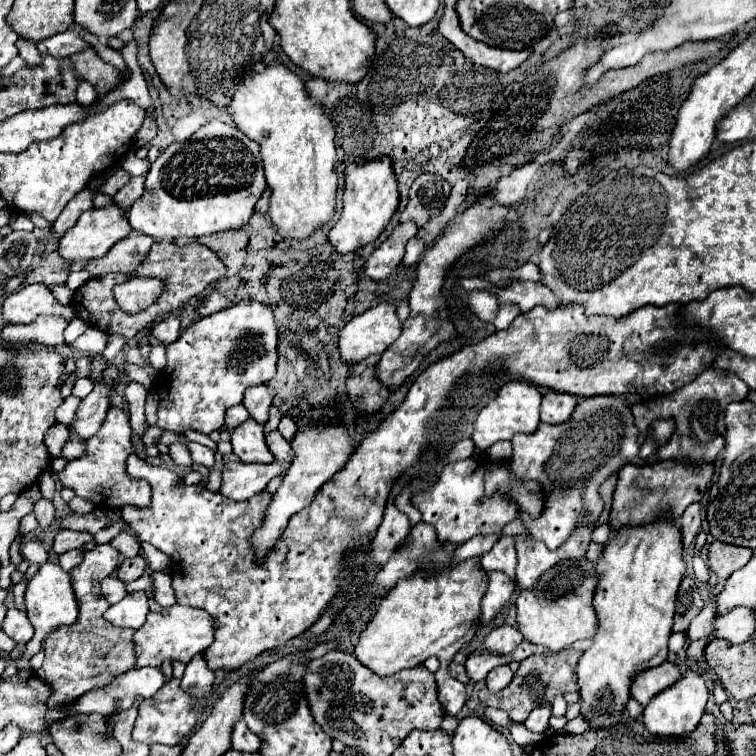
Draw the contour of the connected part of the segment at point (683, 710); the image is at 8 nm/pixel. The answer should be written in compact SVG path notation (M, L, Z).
M688 669L680 675L680 679L676 683L672 683L668 689L664 689L652 697L652 701L644 707L642 719L644 719L644 725L648 727L648 731L652 731L654 735L684 735L700 723L706 701L708 701L706 681L698 673Z

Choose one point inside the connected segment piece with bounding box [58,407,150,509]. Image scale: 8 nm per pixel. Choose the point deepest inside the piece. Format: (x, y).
(100, 476)

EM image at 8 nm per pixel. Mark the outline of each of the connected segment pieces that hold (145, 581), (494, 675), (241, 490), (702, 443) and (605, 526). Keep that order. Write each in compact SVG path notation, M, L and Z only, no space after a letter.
M144 575L144 577L140 577L140 579L132 581L132 583L128 583L126 589L128 589L128 593L132 593L132 591L144 591L144 593L148 595L148 599L150 599L152 609L154 609L154 605L156 605L156 611L160 609L160 605L154 601L154 593L152 593L152 577Z
M502 665L502 667L496 667L496 669L492 669L490 673L488 673L488 677L486 677L486 687L490 689L490 693L498 693L498 691L502 691L510 681L512 681L512 671L510 671L510 667L508 665Z
M230 461L224 465L224 481L220 493L234 501L246 501L252 495L266 489L268 481L286 471L286 465L274 461L268 465L262 463L240 463Z
M706 369L692 383L684 385L680 391L676 391L672 395L658 397L654 401L648 401L646 405L644 403L632 405L632 413L636 413L638 427L640 427L640 423L654 421L660 417L662 419L674 417L676 431L674 431L672 439L668 441L668 445L658 449L658 459L664 461L664 459L672 459L676 455L684 455L684 457L692 459L692 463L698 463L698 461L714 459L724 449L724 409L732 401L744 401L748 391L750 391L748 385L742 379L738 379L734 373Z
M604 521L604 523L600 523L598 527L596 527L596 531L592 533L592 541L596 541L596 543L606 543L608 541L608 537L610 537L610 523L608 521Z

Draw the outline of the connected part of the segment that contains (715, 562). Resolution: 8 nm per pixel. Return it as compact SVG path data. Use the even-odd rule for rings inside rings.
M712 541L708 549L708 565L720 579L728 579L734 571L742 569L750 561L750 557L752 551L748 551L746 547L728 545L722 541Z

